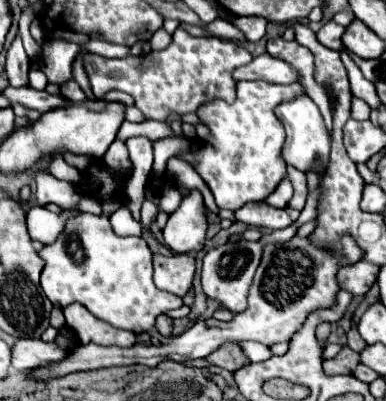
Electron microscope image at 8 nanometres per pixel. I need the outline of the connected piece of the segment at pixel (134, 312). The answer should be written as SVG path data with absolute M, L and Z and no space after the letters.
M119 199L102 201L101 215L76 213L68 219L64 233L52 243L42 247L40 257L44 269L40 287L54 307L82 303L94 317L112 327L128 329L137 336L136 343L147 343L151 336L144 332L154 327L158 315L178 309L182 299L160 291L152 281L152 251L142 237L118 237L110 227L109 216L122 206Z

